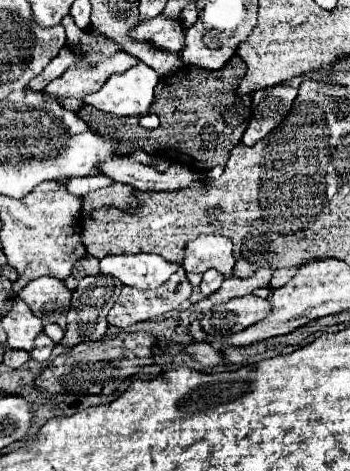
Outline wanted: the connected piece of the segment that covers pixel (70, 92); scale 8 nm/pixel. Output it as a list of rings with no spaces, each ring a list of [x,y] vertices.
[[[118,52],[112,58],[100,60],[96,66],[82,66],[74,64],[70,66],[60,78],[50,82],[42,92],[54,100],[60,98],[84,98],[86,94],[96,92],[98,88],[104,86],[104,82],[116,74],[116,72],[126,72],[130,66],[134,66],[138,60],[130,54]]]

